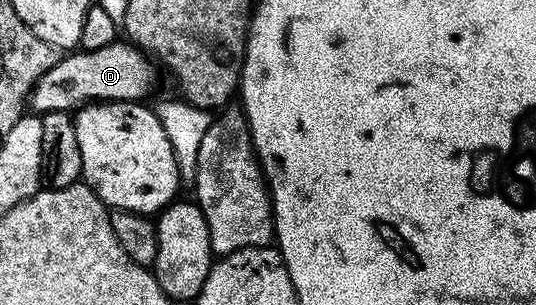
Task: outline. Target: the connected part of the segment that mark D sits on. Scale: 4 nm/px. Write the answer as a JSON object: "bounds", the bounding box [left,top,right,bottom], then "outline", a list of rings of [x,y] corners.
{"bounds":[31,39,156,114],"outline":[[[120,39],[112,45],[98,47],[98,51],[80,49],[61,57],[64,57],[61,61],[53,60],[31,86],[32,105],[37,109],[33,110],[37,114],[54,111],[66,113],[101,101],[139,102],[151,91],[152,84],[156,81],[153,62],[135,45]]]}

